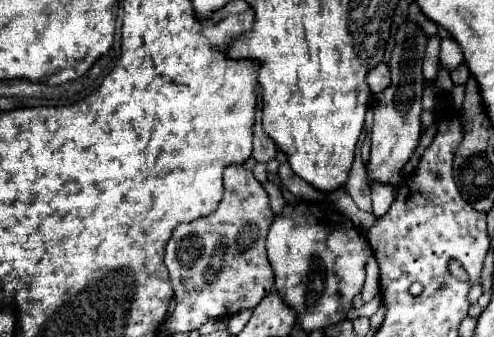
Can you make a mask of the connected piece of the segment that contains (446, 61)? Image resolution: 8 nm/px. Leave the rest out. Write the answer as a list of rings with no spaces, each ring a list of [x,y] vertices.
[[[451,37],[445,39],[445,49],[439,51],[439,65],[441,65],[443,69],[447,69],[447,71],[453,71],[453,69],[457,69],[461,63],[463,63],[463,53],[461,53],[457,41],[453,41]]]

